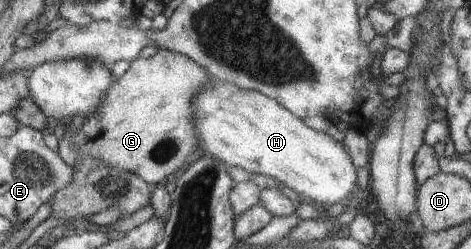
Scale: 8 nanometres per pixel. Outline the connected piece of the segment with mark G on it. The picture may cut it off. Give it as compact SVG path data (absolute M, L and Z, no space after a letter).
M159 49L153 56L137 57L130 62L124 75L113 81L106 97L102 99L102 107L92 117L84 119L81 129L65 129L62 139L58 141L58 153L70 167L78 165L84 157L92 157L100 159L110 167L137 175L146 183L160 183L202 154L194 123L192 101L198 97L200 91L204 91L206 83L210 83L212 79L212 75L201 65L182 53Z

